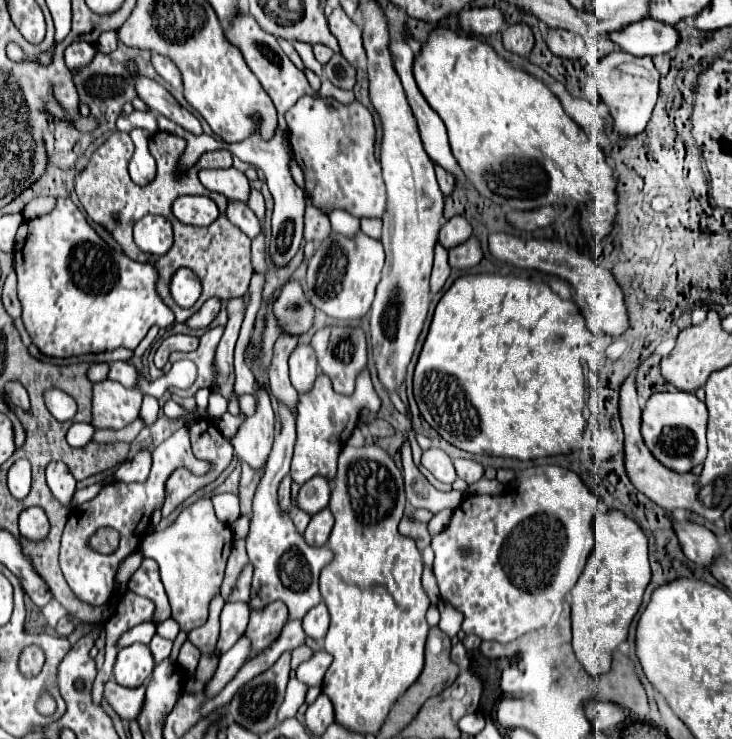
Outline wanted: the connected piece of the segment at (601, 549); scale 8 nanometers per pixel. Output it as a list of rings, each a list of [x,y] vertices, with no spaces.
[[[617,511],[595,513],[597,543],[589,555],[587,567],[577,585],[571,589],[573,611],[573,651],[577,661],[591,677],[611,671],[613,653],[619,643],[627,639],[629,625],[643,601],[645,587],[651,579],[647,559],[647,537],[641,527]]]

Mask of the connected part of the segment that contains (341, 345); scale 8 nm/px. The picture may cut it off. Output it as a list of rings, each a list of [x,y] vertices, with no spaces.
[[[333,325],[333,327],[323,327],[319,329],[311,345],[317,353],[317,363],[319,369],[329,375],[333,389],[341,395],[349,395],[355,389],[355,375],[367,365],[367,343],[365,343],[365,333],[357,325]]]

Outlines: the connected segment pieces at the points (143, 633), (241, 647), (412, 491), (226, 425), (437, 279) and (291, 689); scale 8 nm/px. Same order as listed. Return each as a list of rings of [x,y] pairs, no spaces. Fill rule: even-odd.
[[[141,623],[141,625],[135,625],[131,627],[129,631],[125,631],[119,641],[117,641],[117,647],[127,647],[127,645],[133,645],[133,643],[149,643],[151,637],[155,635],[155,625],[153,623]]]
[[[241,635],[239,641],[219,657],[219,667],[213,673],[213,677],[209,679],[209,683],[203,689],[205,697],[215,697],[235,675],[237,671],[245,665],[245,661],[249,659],[251,653],[251,641],[247,639],[247,635]]]
[[[405,441],[401,447],[401,463],[403,463],[403,477],[405,477],[405,493],[411,507],[419,509],[425,507],[433,513],[439,513],[443,509],[455,509],[463,495],[457,491],[437,491],[417,469],[417,465],[411,459],[411,447]]]
[[[225,413],[223,417],[221,417],[221,421],[217,423],[217,429],[223,433],[223,437],[230,439],[231,435],[239,429],[239,423],[243,421],[245,417],[243,415],[239,415],[239,417],[233,417],[233,415],[229,415],[229,413]]]
[[[437,245],[437,247],[435,247],[433,273],[431,273],[431,293],[437,293],[437,291],[445,285],[449,273],[451,273],[451,267],[449,267],[449,263],[447,263],[447,251],[445,251],[441,245]]]
[[[291,677],[289,683],[287,683],[287,691],[285,691],[285,699],[281,703],[281,709],[277,711],[277,721],[279,723],[297,715],[297,709],[305,701],[305,693],[307,693],[307,685],[301,683],[297,677]]]

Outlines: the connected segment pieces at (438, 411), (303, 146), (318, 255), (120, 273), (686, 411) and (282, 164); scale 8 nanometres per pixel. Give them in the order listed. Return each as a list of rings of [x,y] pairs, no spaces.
[[[489,273],[463,275],[447,289],[447,293],[441,297],[441,301],[435,307],[429,333],[425,337],[423,349],[415,365],[413,395],[415,395],[415,401],[419,405],[423,419],[447,443],[467,453],[513,457],[513,459],[537,459],[537,457],[549,457],[549,455],[559,455],[559,453],[571,453],[573,449],[577,449],[583,437],[583,431],[585,431],[585,419],[581,411],[587,399],[585,399],[585,373],[583,373],[583,363],[581,363],[581,347],[589,345],[591,341],[593,341],[593,335],[587,329],[585,319],[579,313],[577,305],[573,301],[563,301],[557,293],[549,289],[549,285],[533,283],[531,279],[521,279],[515,275],[489,275]]]
[[[305,95],[285,113],[285,119],[295,159],[305,173],[305,187],[313,205],[323,213],[345,209],[359,219],[381,219],[387,197],[381,181],[381,167],[373,149],[375,125],[371,111],[359,101],[353,101],[347,107],[333,97],[315,101],[311,95]]]
[[[331,231],[321,243],[317,243],[313,257],[307,263],[307,295],[315,309],[325,311],[329,317],[341,321],[361,319],[369,305],[373,303],[373,293],[377,281],[381,277],[385,253],[381,249],[381,241],[367,237],[363,231],[355,233],[355,237],[345,237],[341,233]]]
[[[57,197],[53,211],[23,221],[17,229],[15,273],[17,295],[21,301],[21,319],[37,349],[49,357],[73,357],[83,353],[103,353],[117,347],[135,349],[151,325],[169,327],[175,323],[173,311],[157,297],[157,271],[149,263],[139,263],[113,251],[85,221],[71,199]]]
[[[665,391],[653,393],[643,407],[641,433],[649,451],[669,469],[677,473],[687,473],[695,465],[703,463],[707,457],[707,407],[695,397],[695,393],[685,391]]]
[[[277,129],[273,139],[263,141],[261,137],[247,137],[241,143],[233,143],[227,147],[235,157],[239,157],[245,163],[251,163],[253,167],[261,169],[267,181],[267,187],[275,199],[275,207],[271,213],[271,237],[269,237],[269,245],[267,245],[267,255],[269,255],[269,263],[273,267],[283,267],[287,265],[303,239],[303,211],[305,211],[305,195],[303,191],[295,185],[291,173],[289,173],[289,159],[287,159],[287,151],[283,145],[283,133]]]

